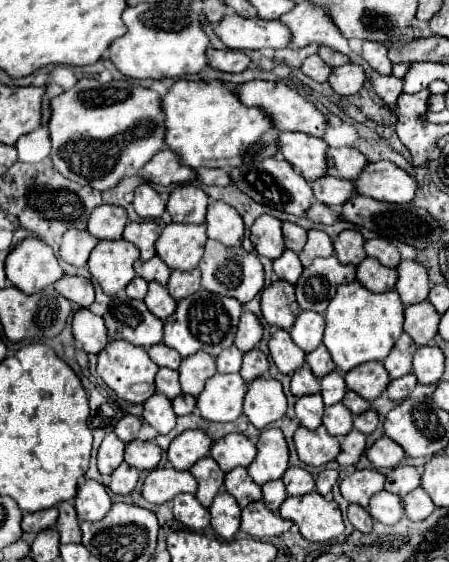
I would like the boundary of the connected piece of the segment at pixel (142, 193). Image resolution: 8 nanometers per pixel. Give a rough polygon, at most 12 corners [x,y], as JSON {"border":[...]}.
{"border":[[151,184],[135,188],[135,212],[145,220],[161,218],[165,202]]}

